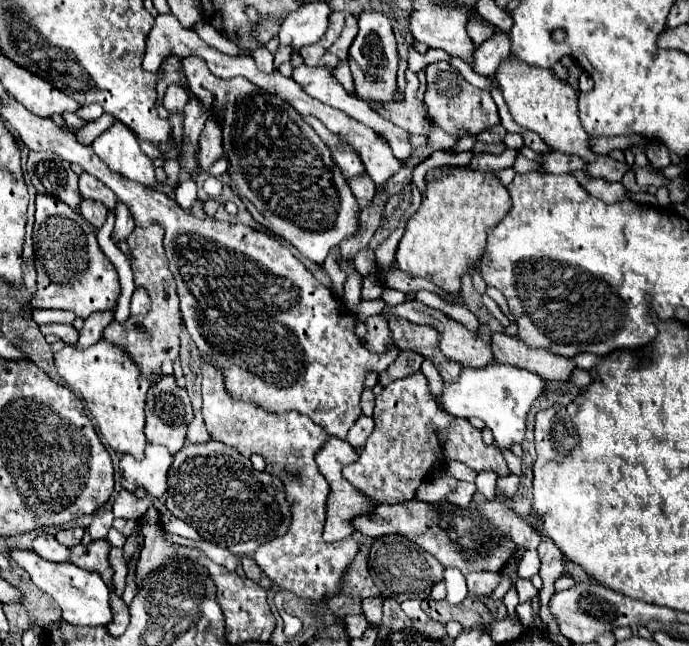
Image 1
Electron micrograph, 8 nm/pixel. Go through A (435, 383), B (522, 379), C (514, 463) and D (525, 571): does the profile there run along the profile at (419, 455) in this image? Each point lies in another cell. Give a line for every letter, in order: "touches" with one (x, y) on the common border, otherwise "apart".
A: touches (429, 389)
B: touches (448, 413)
C: touches (505, 461)
D: apart

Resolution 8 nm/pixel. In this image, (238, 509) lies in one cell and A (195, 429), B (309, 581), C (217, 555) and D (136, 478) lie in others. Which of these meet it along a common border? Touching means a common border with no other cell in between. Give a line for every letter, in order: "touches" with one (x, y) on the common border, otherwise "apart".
A: touches (199, 442)
B: touches (290, 508)
C: touches (219, 545)
D: touches (167, 476)

